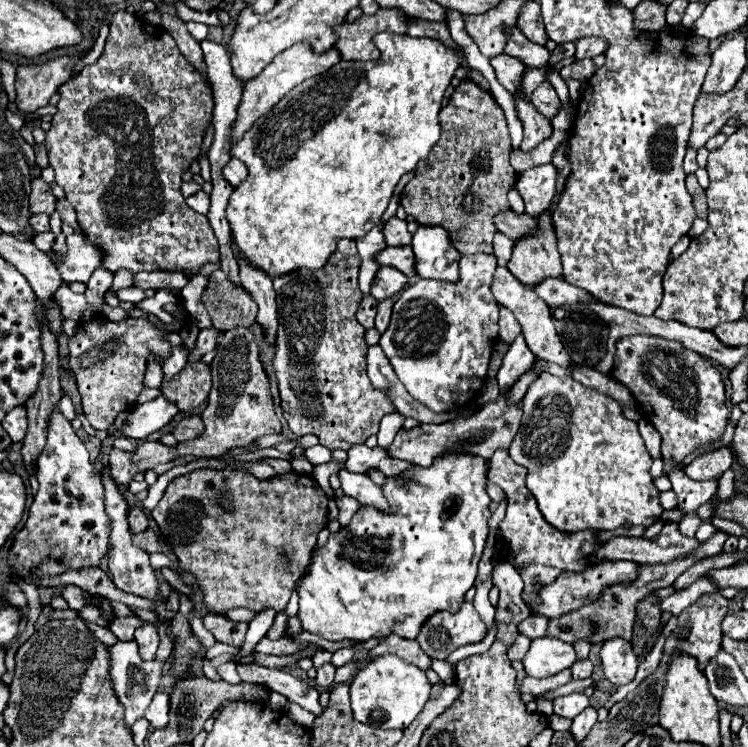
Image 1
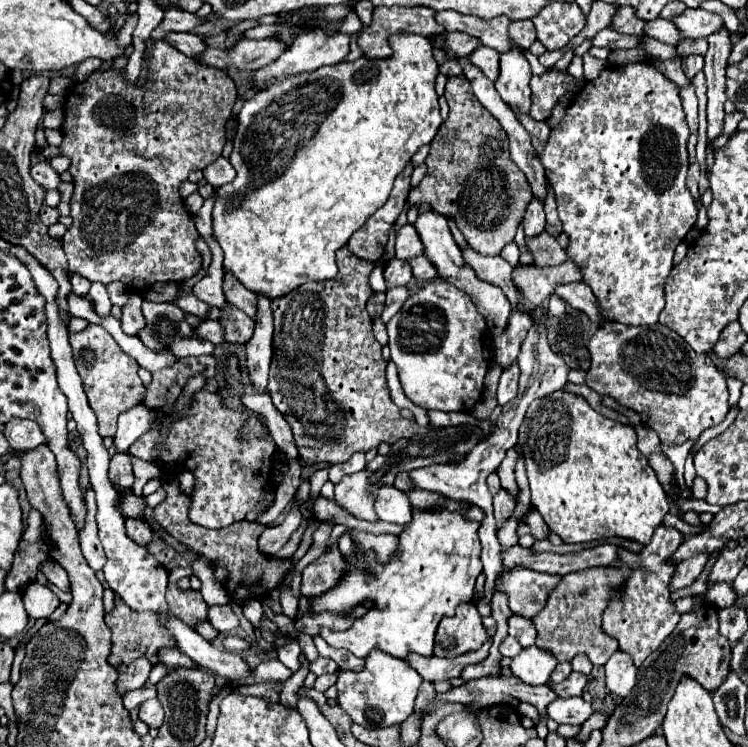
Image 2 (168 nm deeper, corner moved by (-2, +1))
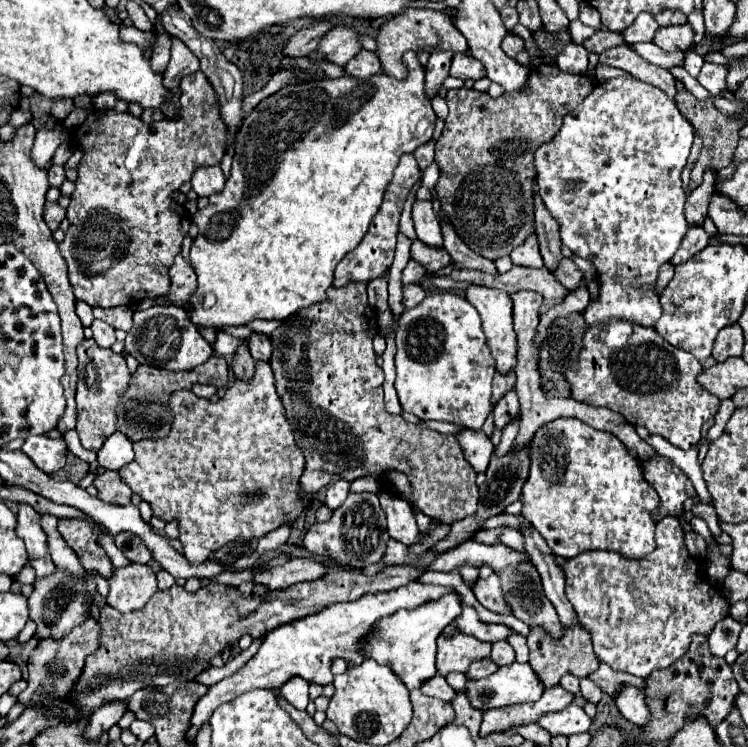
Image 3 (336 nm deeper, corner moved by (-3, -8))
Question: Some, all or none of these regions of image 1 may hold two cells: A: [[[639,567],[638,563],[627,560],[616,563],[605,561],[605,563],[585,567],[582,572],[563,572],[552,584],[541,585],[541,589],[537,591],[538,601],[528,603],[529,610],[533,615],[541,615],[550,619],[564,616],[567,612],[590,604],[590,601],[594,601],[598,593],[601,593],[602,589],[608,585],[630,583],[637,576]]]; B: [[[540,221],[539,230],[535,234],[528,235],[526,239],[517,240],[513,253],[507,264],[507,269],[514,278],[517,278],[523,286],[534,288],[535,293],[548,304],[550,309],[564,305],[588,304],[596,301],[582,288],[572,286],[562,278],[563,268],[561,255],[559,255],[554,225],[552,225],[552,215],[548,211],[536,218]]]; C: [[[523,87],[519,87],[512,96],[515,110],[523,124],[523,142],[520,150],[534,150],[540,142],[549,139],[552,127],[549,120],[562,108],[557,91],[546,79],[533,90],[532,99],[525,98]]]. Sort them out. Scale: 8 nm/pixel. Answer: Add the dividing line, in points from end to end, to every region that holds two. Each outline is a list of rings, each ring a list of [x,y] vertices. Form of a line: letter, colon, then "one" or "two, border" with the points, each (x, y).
A: one
B: two, border (561, 277), (546, 278), (533, 287)
C: two, border (532, 99), (531, 102), (534, 107), (548, 120)

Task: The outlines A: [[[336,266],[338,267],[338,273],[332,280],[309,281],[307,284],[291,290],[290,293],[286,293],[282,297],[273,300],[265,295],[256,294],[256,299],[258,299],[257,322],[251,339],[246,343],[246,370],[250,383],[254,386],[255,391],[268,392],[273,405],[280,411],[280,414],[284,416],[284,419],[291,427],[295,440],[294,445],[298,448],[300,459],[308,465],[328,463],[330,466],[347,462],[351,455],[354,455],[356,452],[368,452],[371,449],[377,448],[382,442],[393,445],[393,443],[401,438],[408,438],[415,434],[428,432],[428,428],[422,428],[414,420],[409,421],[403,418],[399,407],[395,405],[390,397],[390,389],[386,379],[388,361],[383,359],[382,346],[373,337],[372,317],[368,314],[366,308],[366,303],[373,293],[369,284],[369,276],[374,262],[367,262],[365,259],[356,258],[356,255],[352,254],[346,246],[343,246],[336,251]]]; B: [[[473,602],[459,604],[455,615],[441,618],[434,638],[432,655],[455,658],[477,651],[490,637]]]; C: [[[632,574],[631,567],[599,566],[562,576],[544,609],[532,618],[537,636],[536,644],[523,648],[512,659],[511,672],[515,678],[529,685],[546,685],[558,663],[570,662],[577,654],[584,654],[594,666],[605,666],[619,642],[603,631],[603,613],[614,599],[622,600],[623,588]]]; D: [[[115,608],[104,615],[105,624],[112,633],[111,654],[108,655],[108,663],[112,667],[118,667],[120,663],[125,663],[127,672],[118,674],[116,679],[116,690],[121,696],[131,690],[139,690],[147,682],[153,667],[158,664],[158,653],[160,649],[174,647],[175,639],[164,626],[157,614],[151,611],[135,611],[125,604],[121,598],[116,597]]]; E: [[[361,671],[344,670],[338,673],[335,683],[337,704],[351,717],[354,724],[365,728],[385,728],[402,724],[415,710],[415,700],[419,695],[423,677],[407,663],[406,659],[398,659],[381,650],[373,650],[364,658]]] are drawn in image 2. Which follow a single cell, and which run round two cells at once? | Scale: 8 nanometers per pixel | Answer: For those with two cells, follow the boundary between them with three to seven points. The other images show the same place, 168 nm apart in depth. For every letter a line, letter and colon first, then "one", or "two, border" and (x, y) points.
A: two, border (272, 300), (270, 307), (273, 319), (273, 350), (267, 374), (267, 390)
B: one
C: two, border (536, 643), (541, 648), (549, 650), (560, 661)
D: two, border (128, 666), (141, 654), (144, 654), (153, 666)
E: one

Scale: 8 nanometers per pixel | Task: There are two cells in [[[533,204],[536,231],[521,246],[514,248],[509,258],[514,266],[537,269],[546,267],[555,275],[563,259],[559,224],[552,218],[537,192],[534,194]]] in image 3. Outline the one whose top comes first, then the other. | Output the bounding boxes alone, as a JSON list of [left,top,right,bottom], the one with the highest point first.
[[533,192,563,275],[509,234,544,268]]

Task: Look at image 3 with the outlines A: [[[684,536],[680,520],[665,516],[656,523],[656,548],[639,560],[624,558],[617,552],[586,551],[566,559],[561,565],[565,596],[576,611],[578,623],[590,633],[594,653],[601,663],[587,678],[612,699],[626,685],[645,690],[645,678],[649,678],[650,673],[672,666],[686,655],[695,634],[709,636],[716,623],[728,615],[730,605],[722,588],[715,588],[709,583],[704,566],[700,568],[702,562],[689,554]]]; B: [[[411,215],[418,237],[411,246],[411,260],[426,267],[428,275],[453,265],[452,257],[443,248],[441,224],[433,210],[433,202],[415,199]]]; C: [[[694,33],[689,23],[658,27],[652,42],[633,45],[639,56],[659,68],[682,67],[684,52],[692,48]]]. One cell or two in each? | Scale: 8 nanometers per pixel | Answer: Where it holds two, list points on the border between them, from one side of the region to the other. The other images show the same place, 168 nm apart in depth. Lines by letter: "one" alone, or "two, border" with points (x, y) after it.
A: two, border (601, 663), (607, 663), (613, 669), (631, 673), (644, 679)
B: two, border (416, 239), (420, 239), (428, 246), (442, 247)
C: two, border (651, 42), (666, 51), (680, 50), (683, 53)

